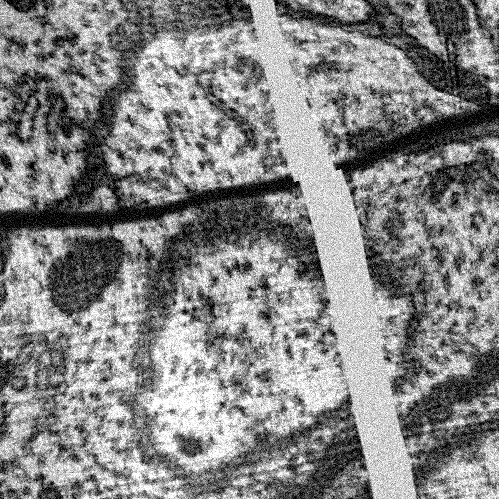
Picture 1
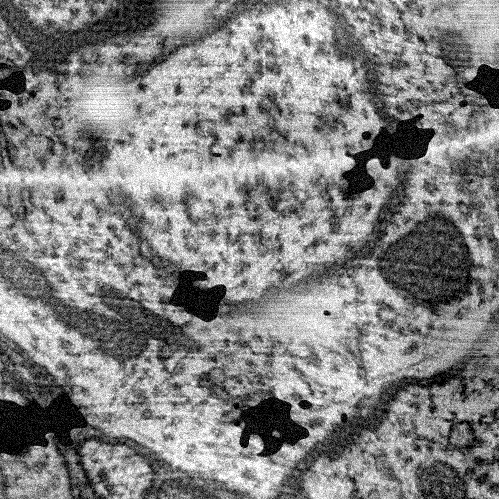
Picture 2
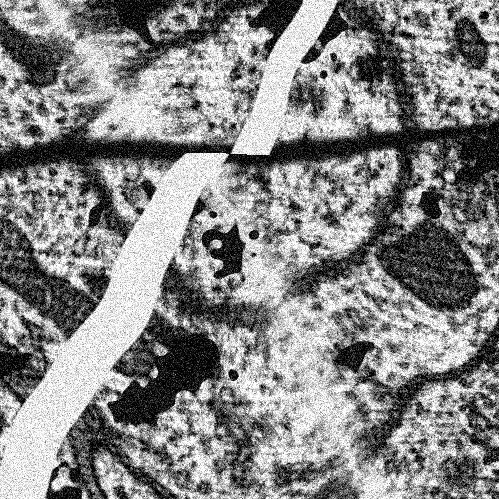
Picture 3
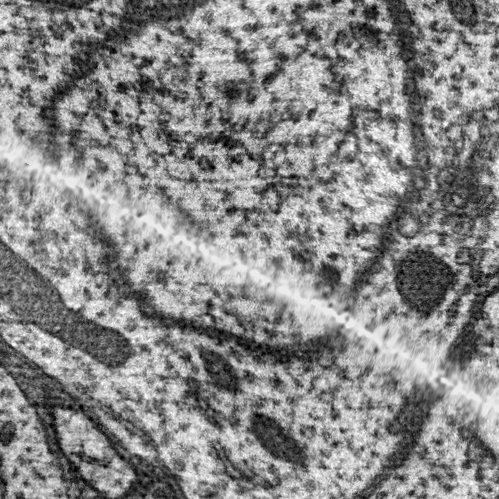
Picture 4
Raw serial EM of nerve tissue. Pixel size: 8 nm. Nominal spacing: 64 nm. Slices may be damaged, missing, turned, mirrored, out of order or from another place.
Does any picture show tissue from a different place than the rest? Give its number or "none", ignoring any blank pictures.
none

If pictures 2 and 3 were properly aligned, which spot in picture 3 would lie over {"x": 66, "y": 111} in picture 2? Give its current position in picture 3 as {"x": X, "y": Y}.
{"x": 58, "y": 129}

